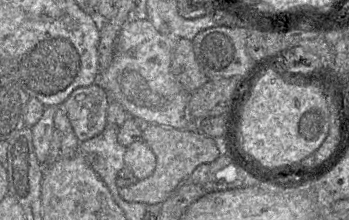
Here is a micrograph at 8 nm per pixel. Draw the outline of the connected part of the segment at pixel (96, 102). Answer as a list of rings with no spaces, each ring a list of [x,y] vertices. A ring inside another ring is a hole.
[[[93,83],[75,89],[63,103],[63,109],[79,142],[103,132],[110,100],[107,91],[100,84]]]

